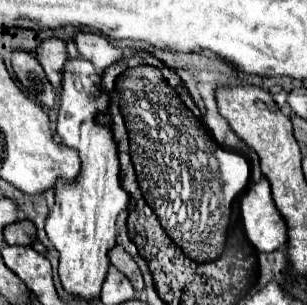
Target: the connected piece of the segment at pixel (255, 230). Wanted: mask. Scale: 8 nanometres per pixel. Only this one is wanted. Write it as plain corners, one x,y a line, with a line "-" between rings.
266,178
250,186
242,198
240,216
246,236
256,250
274,252
286,244
288,226
284,224
284,218
272,200
270,182

